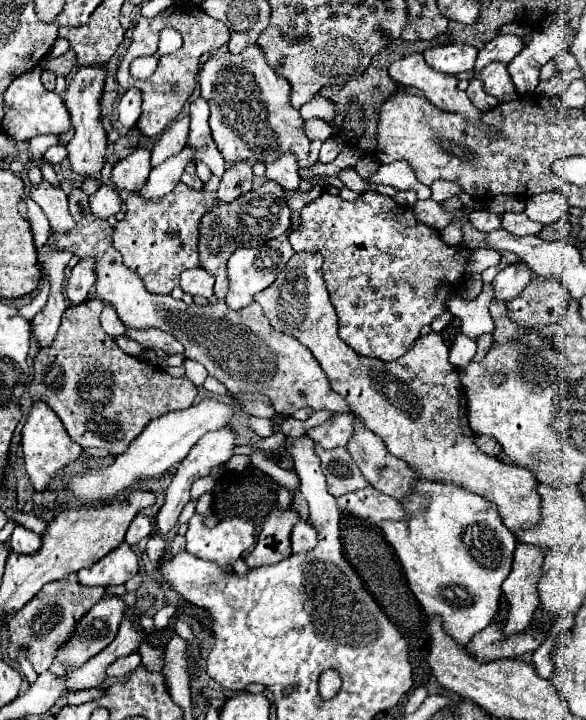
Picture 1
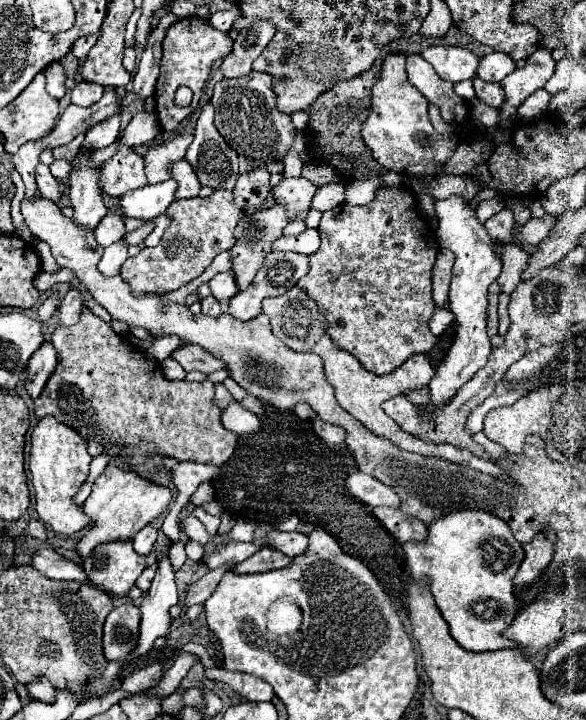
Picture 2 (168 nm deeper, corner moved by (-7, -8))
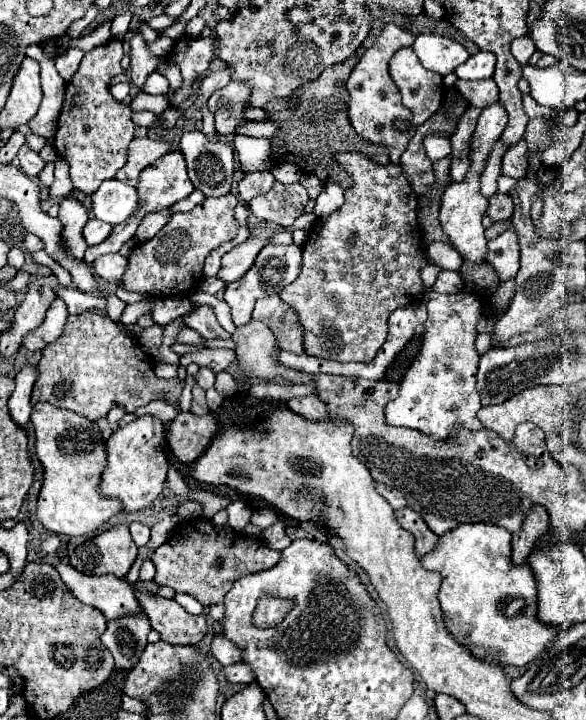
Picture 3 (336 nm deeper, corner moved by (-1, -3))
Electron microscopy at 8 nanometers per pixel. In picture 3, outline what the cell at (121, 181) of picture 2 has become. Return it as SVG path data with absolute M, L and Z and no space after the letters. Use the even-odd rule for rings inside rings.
M111 39L81 59L79 71L67 83L65 103L59 115L59 129L55 135L55 149L71 167L71 179L77 191L95 193L105 179L113 179L115 173L127 163L129 143L133 141L133 109L125 103L113 101L109 93L112 76L119 75L123 47L119 39Z

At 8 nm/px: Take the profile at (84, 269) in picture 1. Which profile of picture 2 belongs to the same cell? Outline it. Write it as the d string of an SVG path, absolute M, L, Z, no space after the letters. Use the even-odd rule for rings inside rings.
M69 290L57 308L59 326L73 326L79 320L81 308L83 308L83 292Z

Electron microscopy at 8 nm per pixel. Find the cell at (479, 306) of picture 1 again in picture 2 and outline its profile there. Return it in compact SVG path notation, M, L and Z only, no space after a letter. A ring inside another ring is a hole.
M497 244L497 248L501 252L501 262L503 262L503 272L497 282L501 286L501 292L513 292L521 282L523 268L527 268L529 254L517 244Z

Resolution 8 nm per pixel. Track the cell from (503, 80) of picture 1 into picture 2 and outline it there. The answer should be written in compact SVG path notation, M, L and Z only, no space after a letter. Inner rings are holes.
M473 78L473 88L475 88L475 96L493 108L499 108L505 100L503 88L495 82L483 82L479 78Z

